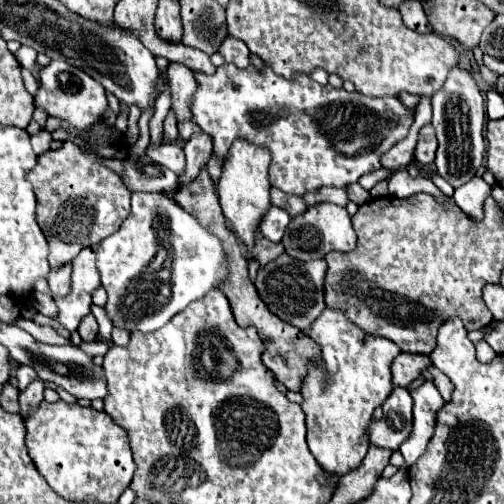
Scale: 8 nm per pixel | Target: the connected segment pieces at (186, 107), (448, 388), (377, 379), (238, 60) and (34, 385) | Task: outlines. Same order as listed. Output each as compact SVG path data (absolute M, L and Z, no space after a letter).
M184 64L168 66L168 80L172 88L172 110L178 120L190 118L190 96L196 92L196 78Z
M431 365L428 371L432 374L434 379L434 384L438 388L445 403L449 402L451 399L451 394L453 391L453 384L450 382L449 378L442 374L436 367Z
M330 308L316 318L308 336L320 344L324 366L310 364L308 378L302 386L302 410L308 426L306 442L322 472L340 478L356 470L366 456L364 436L368 436L372 412L382 406L392 392L390 364L400 354L400 348L386 338L366 336L344 312Z
M228 36L224 40L224 44L220 46L220 54L224 56L226 62L236 64L238 68L248 68L250 66L250 50L246 48L246 44L242 40L236 40L236 38Z
M36 380L36 382L30 382L26 390L20 392L20 406L22 406L22 416L26 416L28 412L32 412L32 408L38 408L38 404L44 400L42 396L44 392L44 382L42 380Z

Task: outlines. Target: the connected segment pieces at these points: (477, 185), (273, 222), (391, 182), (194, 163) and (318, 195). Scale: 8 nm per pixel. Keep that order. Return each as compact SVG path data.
M474 176L470 182L466 182L464 186L454 190L454 202L458 204L460 210L464 210L464 214L468 214L474 220L482 220L484 212L484 200L492 194L492 188L478 176Z
M270 206L270 210L264 214L264 220L260 222L260 234L270 242L280 242L288 222L290 222L290 216L282 208Z
M406 168L402 170L394 170L392 176L388 178L388 194L394 196L394 198L408 198L412 194L418 194L418 192L426 192L430 196L434 196L434 200L438 204L446 204L450 198L444 196L434 184L430 178L412 178Z
M196 134L192 136L186 146L184 146L184 154L186 154L186 168L184 172L180 174L180 184L176 186L182 188L184 184L190 184L192 180L196 180L196 176L200 174L200 170L204 168L204 164L208 162L210 158L210 152L212 152L212 140L208 134Z
M320 188L314 192L306 192L302 196L302 200L306 202L306 206L314 206L314 204L322 204L322 202L332 202L338 206L346 206L348 198L346 198L346 188Z

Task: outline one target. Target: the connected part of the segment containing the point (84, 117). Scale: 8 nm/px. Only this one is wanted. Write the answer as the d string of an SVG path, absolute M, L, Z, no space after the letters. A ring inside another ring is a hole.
M50 60L50 64L40 70L40 88L34 94L34 106L42 108L48 116L70 122L78 130L90 130L102 120L108 100L102 84L96 84L86 72L64 60Z

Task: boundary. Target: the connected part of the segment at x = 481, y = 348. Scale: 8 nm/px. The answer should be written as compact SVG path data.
M482 340L476 344L476 360L478 362L490 362L496 356L496 352Z

